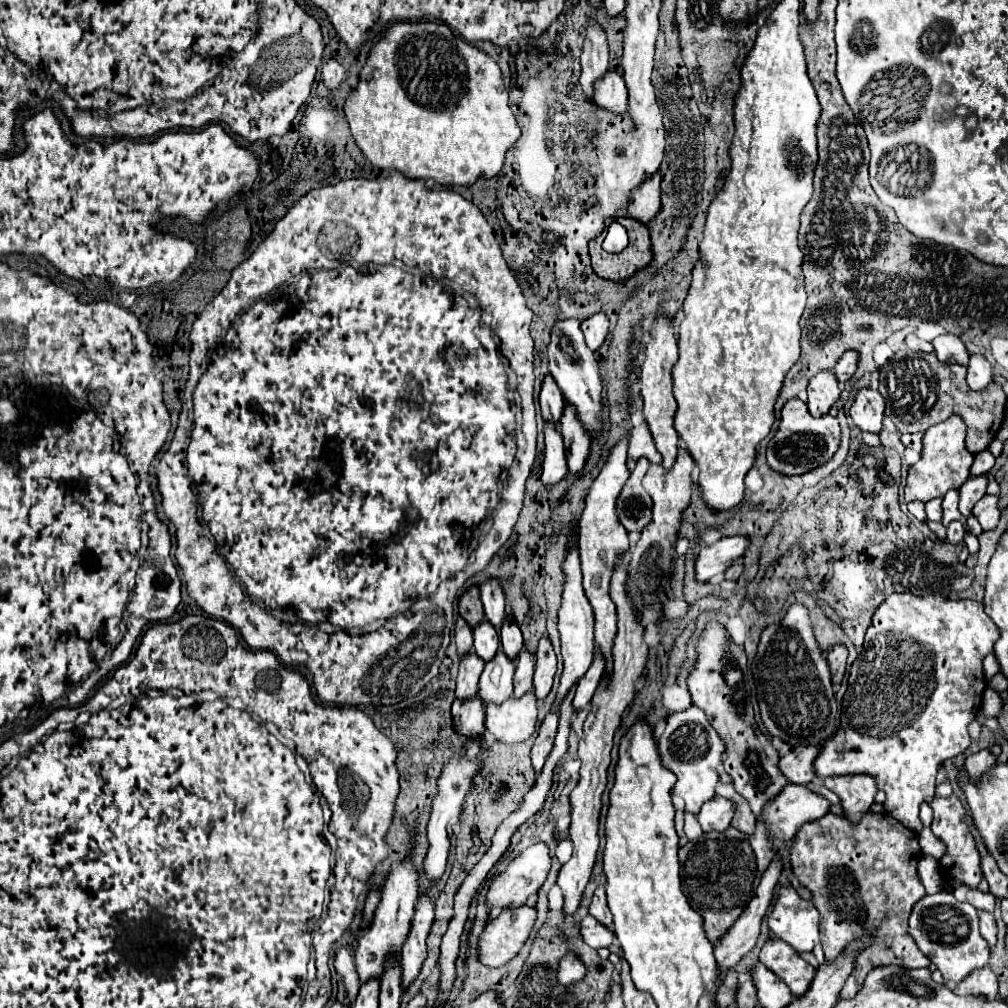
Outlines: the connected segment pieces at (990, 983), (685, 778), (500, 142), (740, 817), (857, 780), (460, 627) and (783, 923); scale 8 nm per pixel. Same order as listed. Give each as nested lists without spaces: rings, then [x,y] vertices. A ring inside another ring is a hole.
[[[984,966],[982,970],[974,970],[974,974],[966,976],[958,986],[954,988],[956,994],[974,994],[974,996],[986,996],[990,1000],[998,998],[998,980],[996,974]]]
[[[692,706],[684,712],[676,712],[668,716],[666,730],[658,740],[658,752],[662,764],[676,776],[676,784],[672,792],[684,800],[684,812],[698,816],[700,806],[714,796],[714,788],[718,782],[718,768],[722,766],[724,750],[726,746],[722,738],[710,726],[710,722],[706,720],[700,708]]]
[[[402,22],[402,24],[394,24],[386,36],[372,48],[362,72],[360,72],[360,84],[356,90],[352,90],[350,98],[344,104],[344,112],[352,130],[352,136],[358,144],[358,148],[362,150],[362,154],[366,156],[366,160],[370,160],[376,168],[380,170],[390,170],[390,172],[400,172],[406,178],[414,178],[414,180],[434,180],[436,184],[442,186],[470,186],[474,182],[478,182],[480,178],[490,180],[494,178],[502,166],[504,166],[504,156],[506,152],[516,144],[516,140],[520,138],[520,126],[516,122],[514,112],[508,106],[508,90],[502,82],[502,72],[498,68],[498,64],[484,54],[482,50],[478,50],[476,46],[464,42],[458,34],[454,34],[446,24],[442,22]]]
[[[738,802],[736,806],[736,814],[732,820],[732,826],[744,834],[754,834],[756,830],[756,818],[748,806],[748,802]]]
[[[848,774],[824,778],[824,786],[842,798],[846,818],[858,822],[874,802],[878,786],[868,774]]]
[[[458,618],[458,622],[456,622],[456,646],[458,646],[460,658],[470,654],[470,650],[472,650],[472,630],[462,618]]]
[[[782,888],[768,916],[772,934],[796,952],[812,952],[820,942],[818,936],[818,910],[810,900],[800,900],[794,888]]]

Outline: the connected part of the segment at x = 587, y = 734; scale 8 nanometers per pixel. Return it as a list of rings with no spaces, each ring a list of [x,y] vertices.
[[[624,558],[620,560],[614,576],[612,576],[612,584],[610,584],[610,596],[616,604],[618,610],[618,634],[614,640],[614,672],[610,676],[610,680],[600,682],[594,698],[592,698],[592,712],[588,714],[586,722],[584,722],[584,734],[580,738],[580,748],[578,748],[578,756],[582,760],[582,768],[580,768],[580,782],[576,784],[576,788],[570,794],[570,804],[572,804],[572,822],[570,822],[570,840],[574,844],[574,854],[572,858],[562,864],[560,874],[558,874],[558,886],[564,894],[564,908],[562,914],[564,916],[572,916],[582,900],[584,888],[592,878],[592,868],[596,862],[596,852],[600,846],[600,836],[598,836],[598,818],[600,818],[600,810],[602,810],[602,792],[606,788],[606,770],[610,766],[610,750],[612,750],[612,738],[616,728],[620,726],[620,718],[622,712],[626,710],[626,706],[632,702],[634,692],[636,692],[636,680],[640,678],[644,666],[646,666],[646,658],[648,658],[648,646],[642,638],[644,630],[642,626],[636,624],[636,614],[628,604],[626,598],[626,562]]]

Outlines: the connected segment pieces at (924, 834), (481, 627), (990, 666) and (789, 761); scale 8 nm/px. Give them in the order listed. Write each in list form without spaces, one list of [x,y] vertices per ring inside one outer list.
[[[924,828],[924,830],[918,834],[918,838],[920,838],[922,854],[930,854],[930,856],[934,856],[936,860],[940,860],[942,854],[946,852],[946,848],[942,846],[942,842],[932,834],[930,828]]]
[[[486,620],[480,622],[474,628],[474,654],[478,654],[478,658],[482,658],[484,662],[490,662],[498,648],[500,648],[498,632]]]
[[[988,654],[984,658],[984,674],[986,674],[986,680],[990,680],[994,674],[1000,672],[1000,666],[998,666],[998,660],[994,654]]]
[[[794,746],[786,756],[780,760],[780,770],[788,778],[788,782],[794,784],[810,784],[816,774],[814,774],[814,758],[818,756],[818,750],[822,746]]]

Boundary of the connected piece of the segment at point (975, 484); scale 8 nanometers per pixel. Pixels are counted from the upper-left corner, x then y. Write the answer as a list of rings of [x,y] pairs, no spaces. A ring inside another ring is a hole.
[[[986,476],[970,478],[962,484],[962,488],[960,488],[960,512],[964,518],[970,518],[974,502],[978,502],[986,494],[986,486],[988,486]]]

